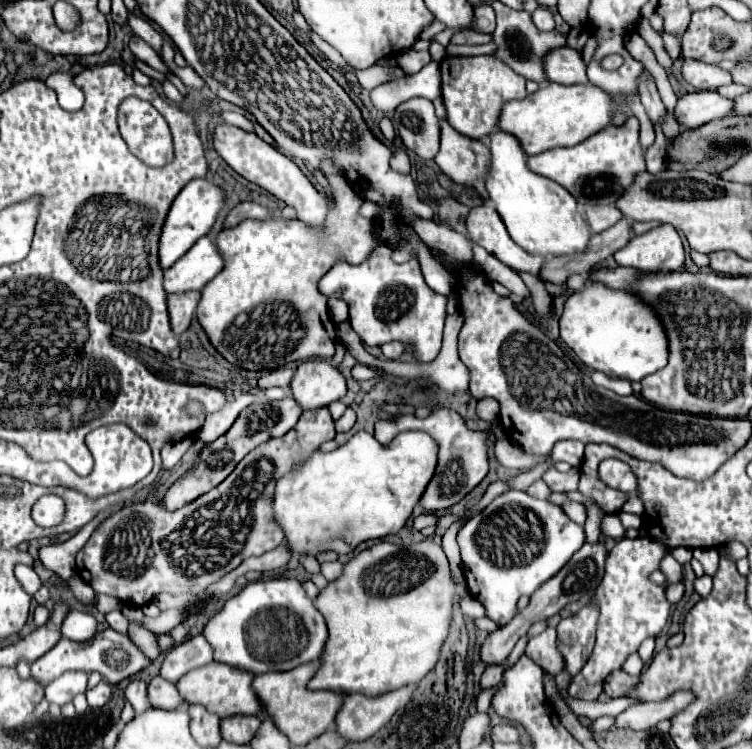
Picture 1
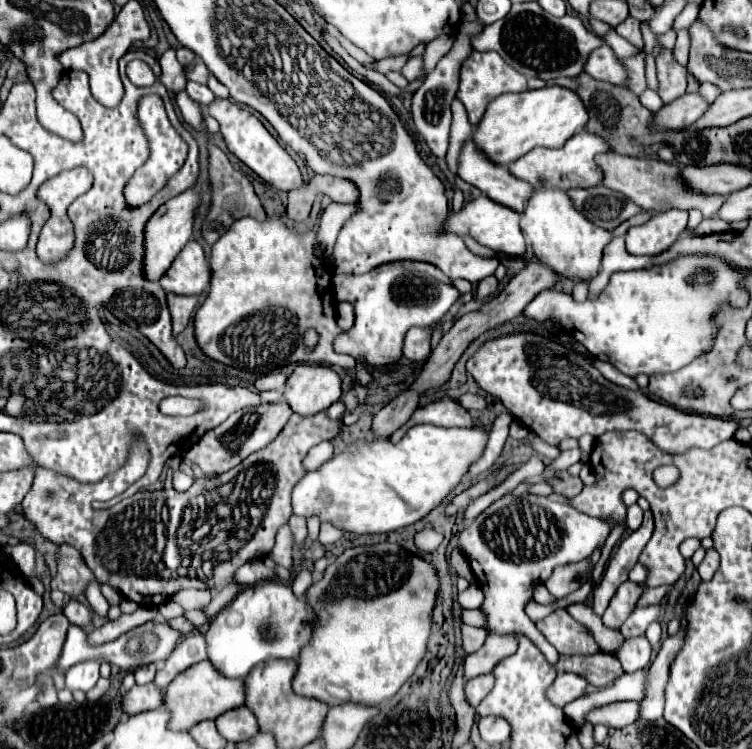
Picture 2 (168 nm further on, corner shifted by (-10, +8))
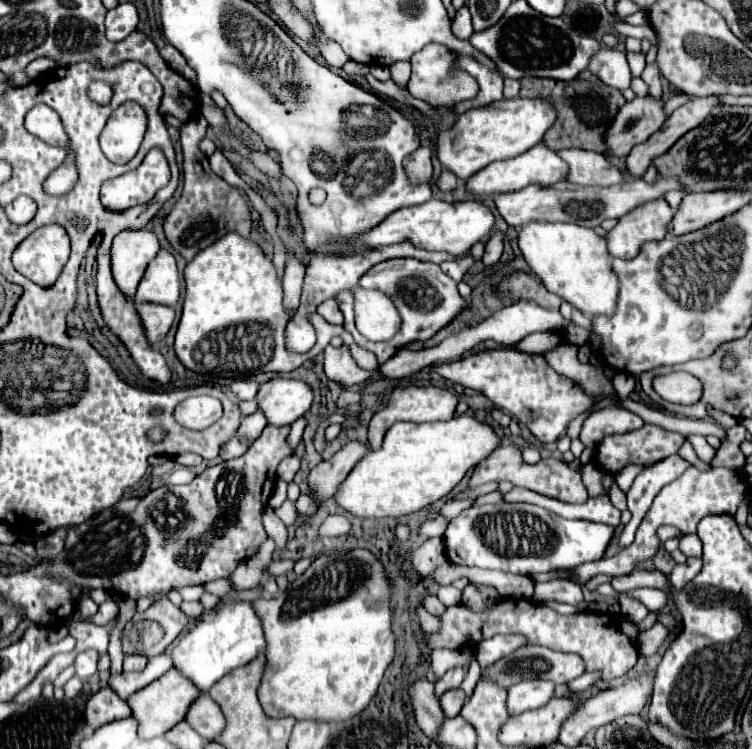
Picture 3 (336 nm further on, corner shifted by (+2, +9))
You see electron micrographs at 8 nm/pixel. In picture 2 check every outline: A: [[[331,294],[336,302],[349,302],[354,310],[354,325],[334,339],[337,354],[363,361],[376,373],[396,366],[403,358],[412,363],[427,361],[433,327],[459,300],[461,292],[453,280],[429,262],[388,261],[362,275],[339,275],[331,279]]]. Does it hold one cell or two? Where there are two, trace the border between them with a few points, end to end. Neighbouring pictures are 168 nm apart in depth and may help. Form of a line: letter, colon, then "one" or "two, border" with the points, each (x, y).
A: two, border (431, 328), (413, 326), (405, 334), (401, 346), (403, 357)

